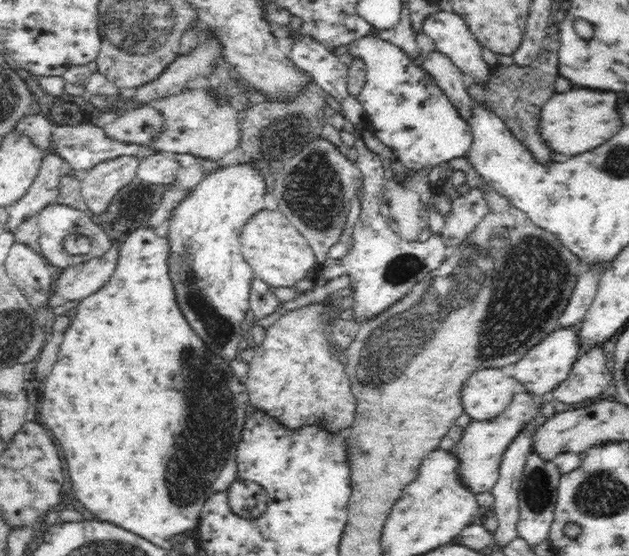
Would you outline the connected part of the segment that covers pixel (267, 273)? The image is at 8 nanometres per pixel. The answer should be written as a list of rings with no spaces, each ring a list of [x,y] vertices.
[[[262,209],[254,214],[239,236],[241,256],[251,266],[253,276],[270,287],[292,287],[298,280],[308,277],[309,270],[316,268],[316,256],[306,238],[281,211]]]

